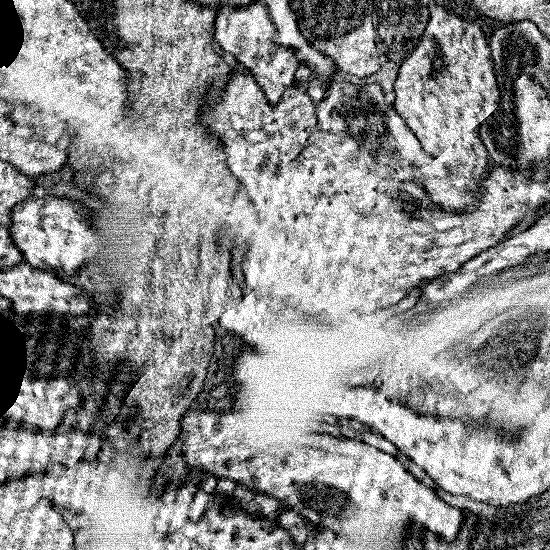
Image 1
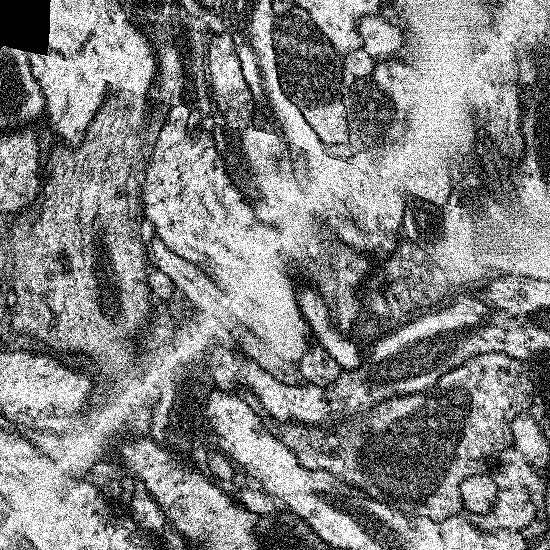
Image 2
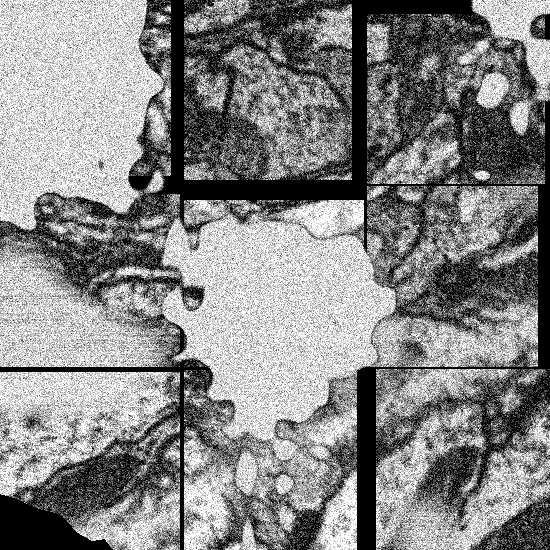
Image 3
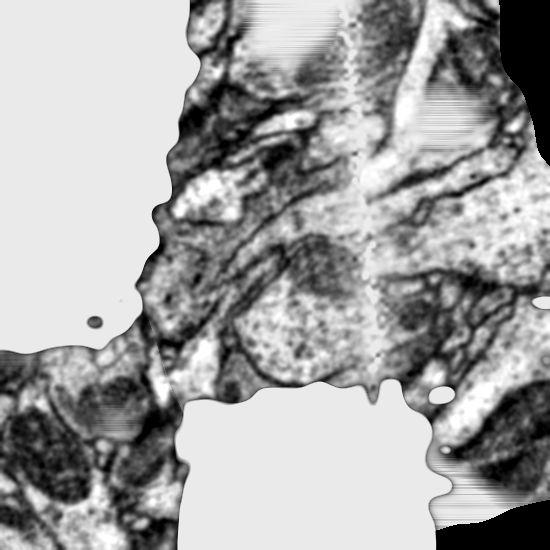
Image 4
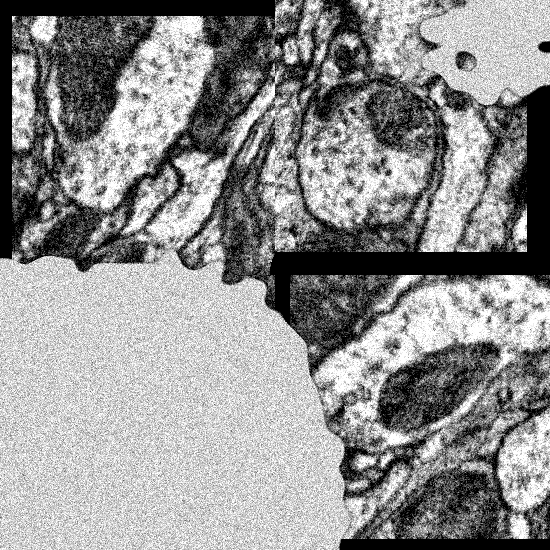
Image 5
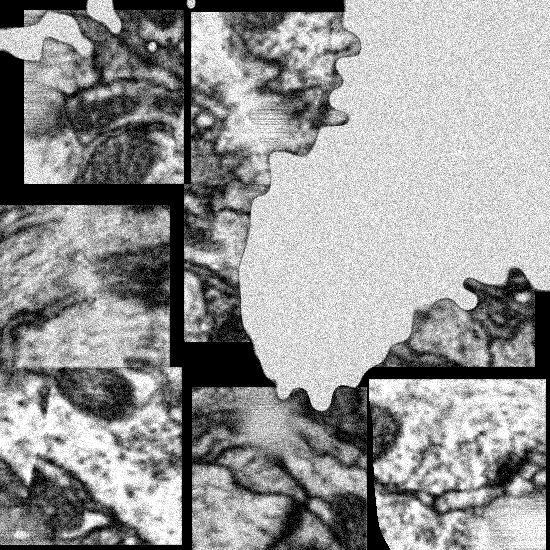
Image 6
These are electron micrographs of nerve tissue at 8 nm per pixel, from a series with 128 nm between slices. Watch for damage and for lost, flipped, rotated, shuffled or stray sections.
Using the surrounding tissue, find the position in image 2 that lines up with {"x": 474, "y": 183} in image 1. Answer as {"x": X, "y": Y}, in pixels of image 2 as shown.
{"x": 385, "y": 227}

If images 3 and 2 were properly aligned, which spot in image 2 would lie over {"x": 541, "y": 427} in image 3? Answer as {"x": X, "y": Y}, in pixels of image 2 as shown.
{"x": 122, "y": 545}

